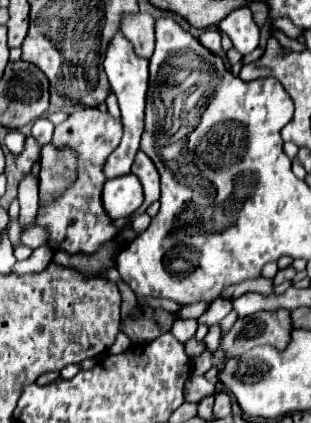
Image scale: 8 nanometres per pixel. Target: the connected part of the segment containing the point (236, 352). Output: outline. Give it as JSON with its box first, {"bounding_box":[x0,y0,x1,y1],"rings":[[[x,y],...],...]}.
{"bounding_box":[218,308,290,358],"rings":[[[280,308],[274,312],[258,312],[246,318],[238,318],[236,324],[220,336],[218,350],[224,352],[226,358],[242,356],[254,346],[270,344],[274,348],[286,348],[290,342],[290,312]]]}

